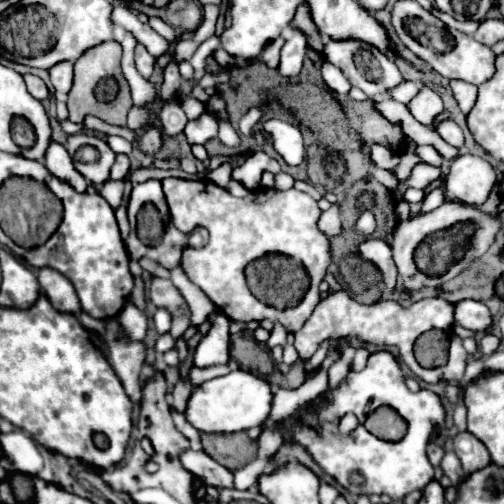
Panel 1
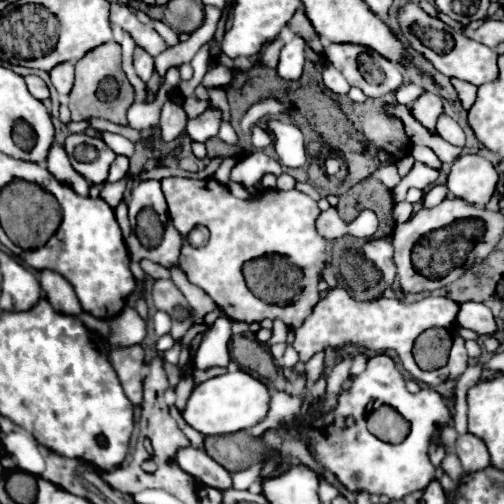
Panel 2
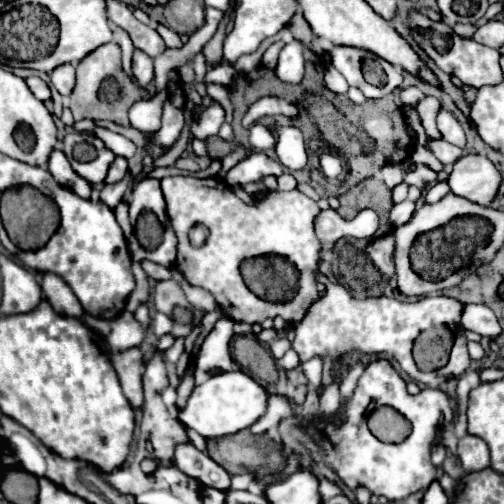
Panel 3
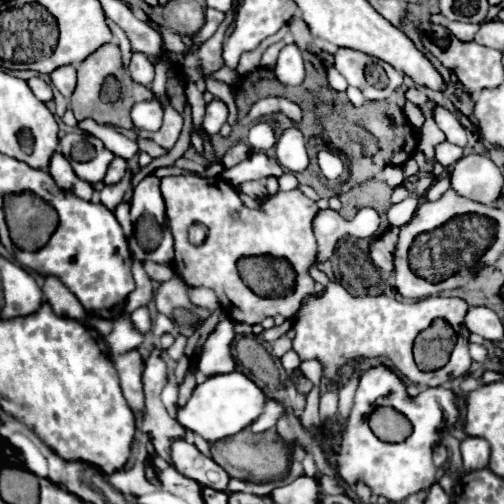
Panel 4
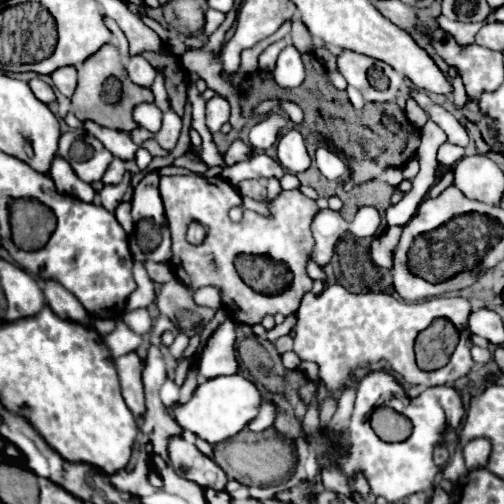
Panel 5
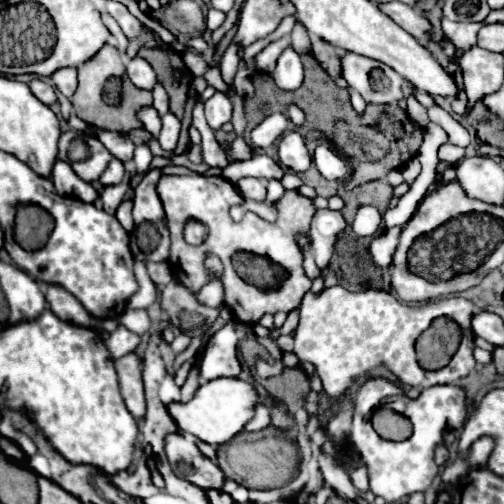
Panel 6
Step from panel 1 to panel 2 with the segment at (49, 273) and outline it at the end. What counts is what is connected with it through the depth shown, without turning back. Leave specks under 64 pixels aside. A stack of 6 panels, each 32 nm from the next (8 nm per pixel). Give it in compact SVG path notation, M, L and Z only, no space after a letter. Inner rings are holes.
M42 270L40 272L40 286L46 292L46 300L52 304L52 308L56 308L56 312L68 314L68 316L82 314L82 306L74 294L74 288L60 274L50 272L50 270Z

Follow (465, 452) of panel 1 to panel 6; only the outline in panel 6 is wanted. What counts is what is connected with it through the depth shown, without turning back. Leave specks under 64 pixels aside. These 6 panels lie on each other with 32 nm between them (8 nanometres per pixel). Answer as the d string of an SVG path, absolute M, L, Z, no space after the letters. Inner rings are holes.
M482 436L480 440L476 440L470 448L470 454L468 454L468 466L470 468L484 468L486 466L486 460L490 456L494 448L494 440L490 436Z

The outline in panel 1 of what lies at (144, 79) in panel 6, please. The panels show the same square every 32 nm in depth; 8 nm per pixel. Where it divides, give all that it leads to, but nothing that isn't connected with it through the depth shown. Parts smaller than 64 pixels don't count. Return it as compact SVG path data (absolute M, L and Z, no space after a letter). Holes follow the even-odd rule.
M138 44L136 46L136 70L144 76L144 78L150 78L150 74L152 74L152 70L154 70L154 56L152 54L148 54L148 50L142 46L142 44Z

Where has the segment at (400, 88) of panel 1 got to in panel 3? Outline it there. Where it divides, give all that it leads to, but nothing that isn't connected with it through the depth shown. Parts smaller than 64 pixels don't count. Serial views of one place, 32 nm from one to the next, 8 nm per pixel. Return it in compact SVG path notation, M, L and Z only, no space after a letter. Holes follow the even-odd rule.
M410 86L410 88L404 88L402 90L402 94L400 94L400 98L402 98L402 102L404 104L418 104L420 100L424 100L424 92L420 90L420 88L416 88L416 86Z

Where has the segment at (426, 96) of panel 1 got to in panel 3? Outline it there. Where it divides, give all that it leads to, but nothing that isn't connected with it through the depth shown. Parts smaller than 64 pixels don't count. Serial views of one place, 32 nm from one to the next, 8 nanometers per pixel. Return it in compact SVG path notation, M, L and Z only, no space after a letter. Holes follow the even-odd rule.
M428 96L420 104L416 104L416 110L418 110L420 118L422 118L422 126L426 130L428 140L440 140L442 136L440 136L440 130L436 128L436 114L440 110L440 102L436 98Z

